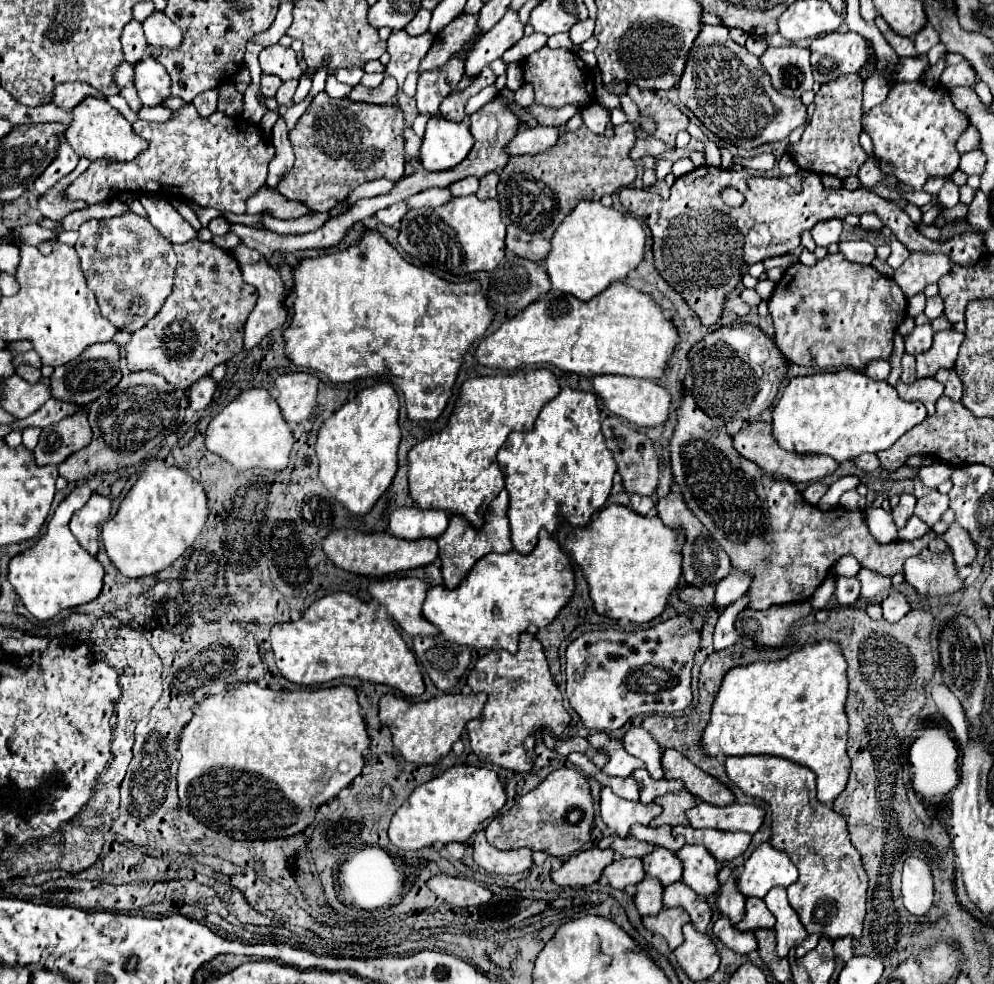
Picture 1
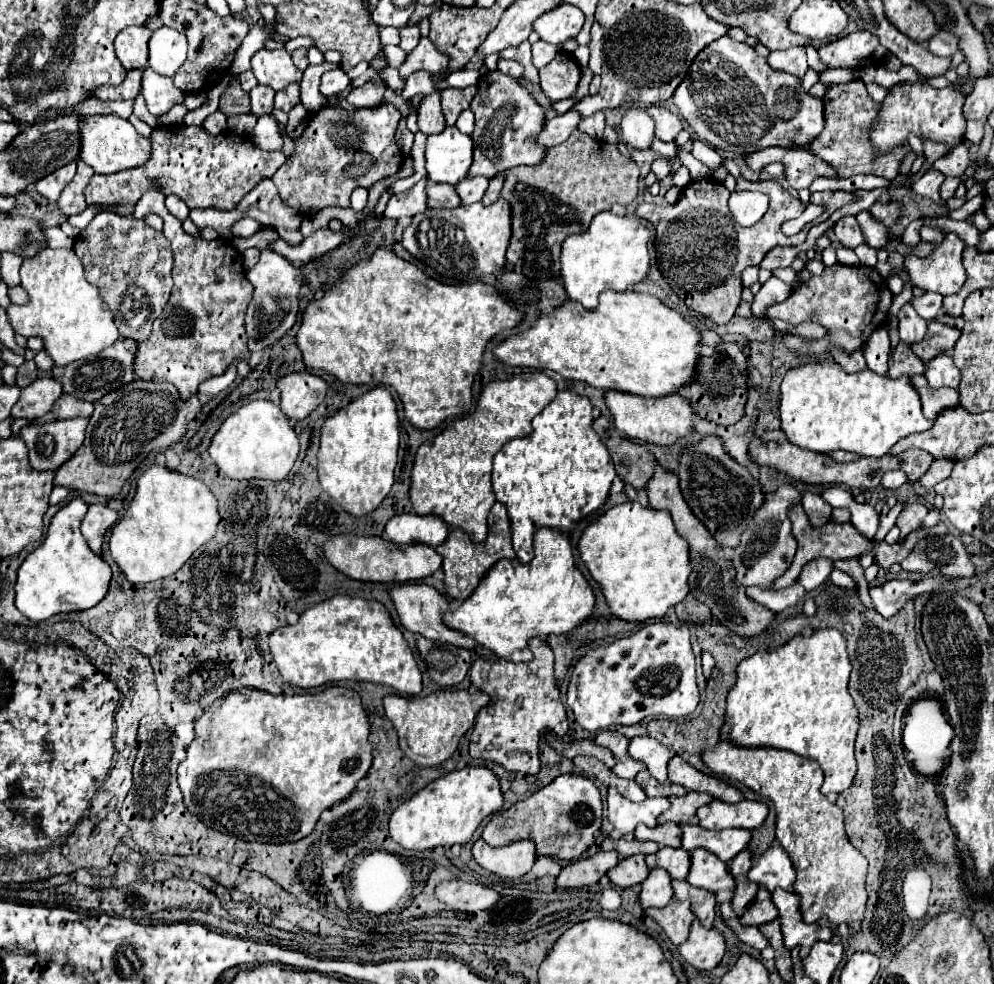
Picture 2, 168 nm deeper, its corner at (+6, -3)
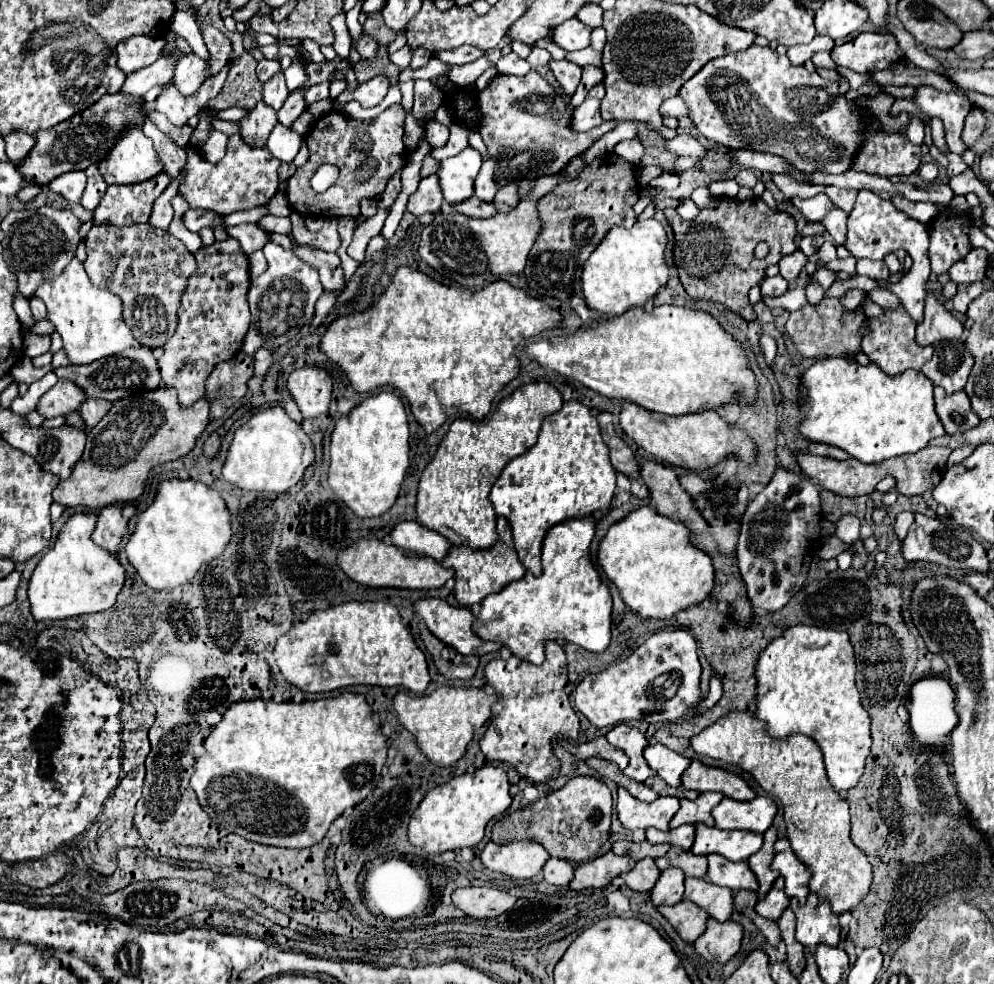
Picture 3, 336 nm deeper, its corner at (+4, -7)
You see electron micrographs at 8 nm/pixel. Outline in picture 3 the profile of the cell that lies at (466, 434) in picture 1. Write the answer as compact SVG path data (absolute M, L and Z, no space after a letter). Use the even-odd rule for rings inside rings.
M533 382L505 398L487 420L457 418L421 474L417 492L419 524L439 532L453 546L471 546L473 550L491 548L499 540L499 534L495 530L497 516L489 500L489 490L507 462L525 454L537 442L543 418L559 412L561 406L563 398L555 386Z

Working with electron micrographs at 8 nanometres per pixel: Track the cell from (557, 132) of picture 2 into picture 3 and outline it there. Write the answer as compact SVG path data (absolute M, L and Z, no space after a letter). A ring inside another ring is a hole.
M587 98L581 106L577 106L577 108L575 108L571 128L575 128L577 132L587 132L587 130L591 130L591 128L599 126L599 124L603 122L603 120L601 120L599 106L601 106L601 102L599 102L599 100Z

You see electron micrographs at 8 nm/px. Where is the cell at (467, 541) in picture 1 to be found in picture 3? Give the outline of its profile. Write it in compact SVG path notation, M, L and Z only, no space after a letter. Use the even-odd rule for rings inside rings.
M497 518L497 532L499 532L499 542L491 546L491 550L471 550L467 546L451 546L449 554L441 562L447 568L455 570L455 598L461 606L479 604L485 596L499 592L513 580L521 580L527 572L517 558L517 552L513 548L511 526L505 518Z

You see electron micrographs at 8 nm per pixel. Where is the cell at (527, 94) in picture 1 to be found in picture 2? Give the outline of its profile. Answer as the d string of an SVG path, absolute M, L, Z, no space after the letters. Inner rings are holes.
M543 40L535 42L533 44L533 66L538 69L543 68L545 64L549 64L555 58L557 52L559 52L559 46L555 46L555 44L549 44Z

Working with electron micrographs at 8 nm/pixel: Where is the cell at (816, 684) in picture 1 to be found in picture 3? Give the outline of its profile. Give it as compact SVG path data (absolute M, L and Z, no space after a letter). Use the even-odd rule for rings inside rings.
M797 624L787 628L779 638L775 638L759 656L755 676L757 676L757 708L755 714L759 720L767 722L767 732L773 738L787 738L791 734L805 734L811 736L823 756L825 756L825 768L829 782L837 792L853 788L863 770L865 770L865 758L869 756L871 748L871 720L867 710L861 704L859 690L855 686L855 656L853 646L849 642L847 632L839 632L833 628L817 628L817 626L805 626Z

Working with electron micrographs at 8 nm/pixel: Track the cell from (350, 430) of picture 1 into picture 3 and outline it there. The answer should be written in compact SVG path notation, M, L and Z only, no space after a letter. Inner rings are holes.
M379 392L369 396L359 406L351 410L349 416L337 420L331 434L331 466L329 466L329 486L331 490L361 518L373 518L387 512L399 494L405 472L409 468L409 422L405 406L393 392Z

